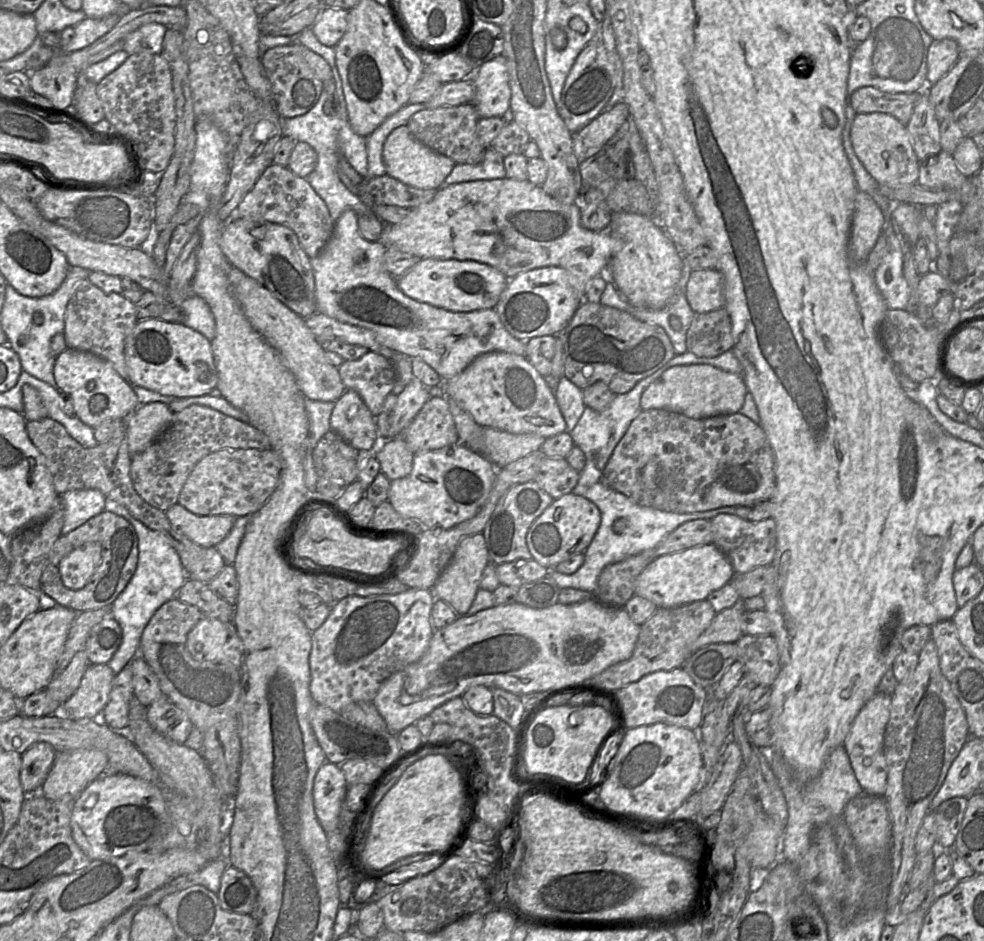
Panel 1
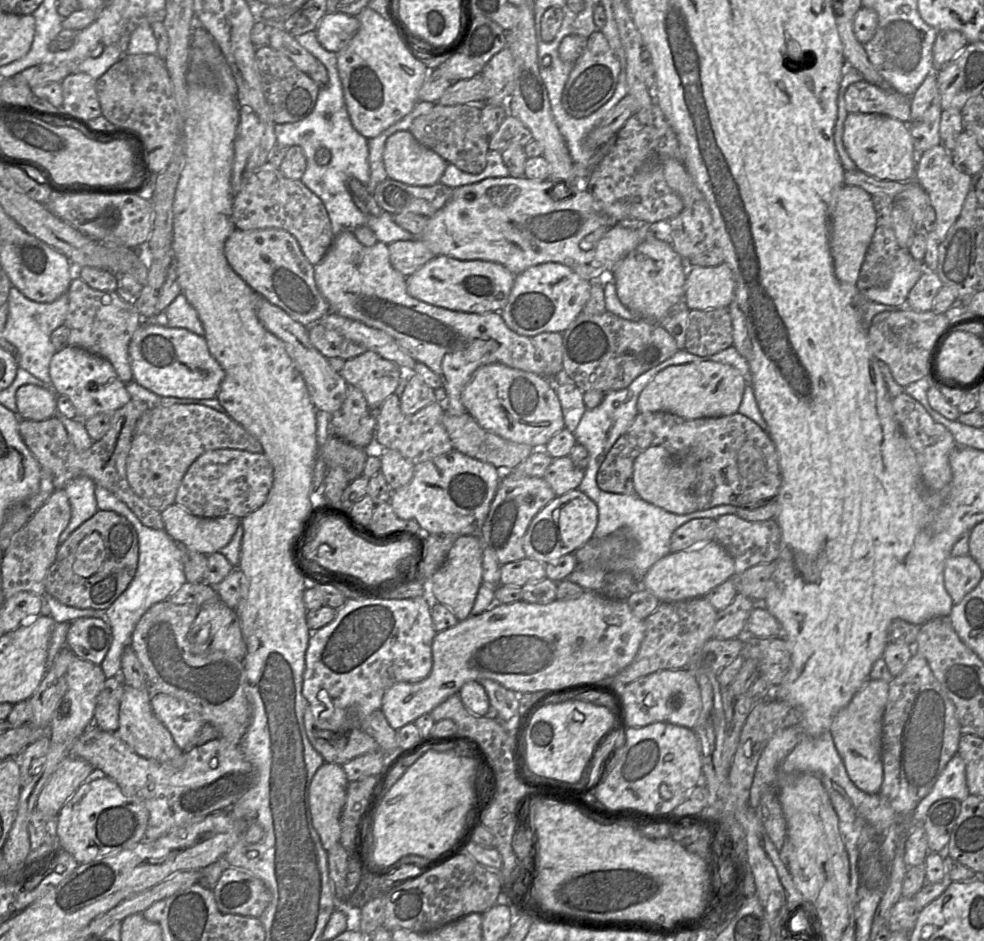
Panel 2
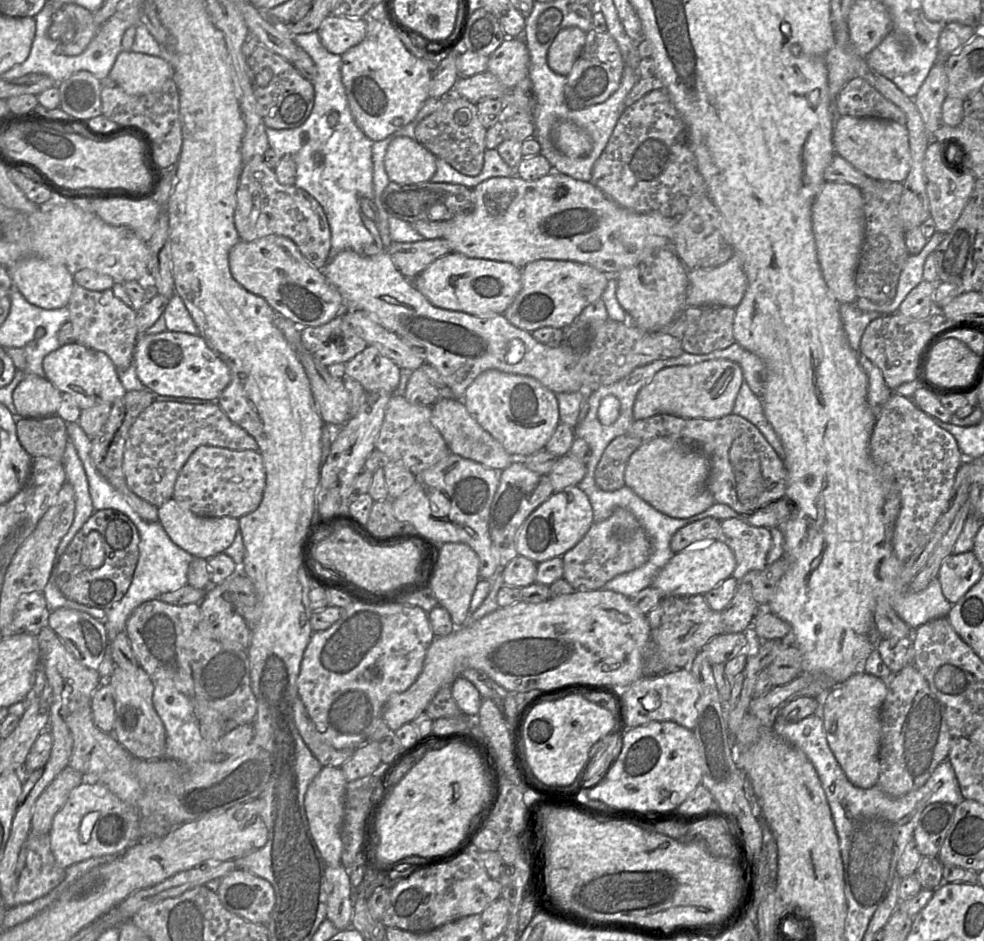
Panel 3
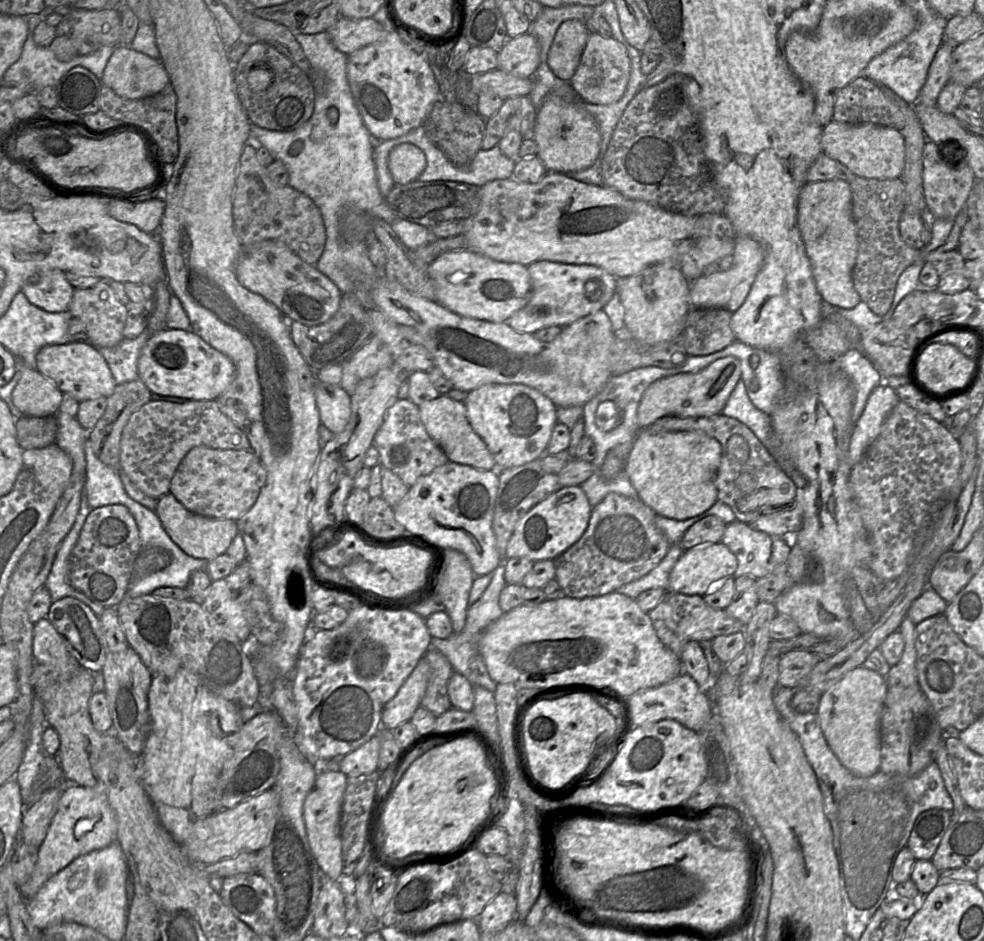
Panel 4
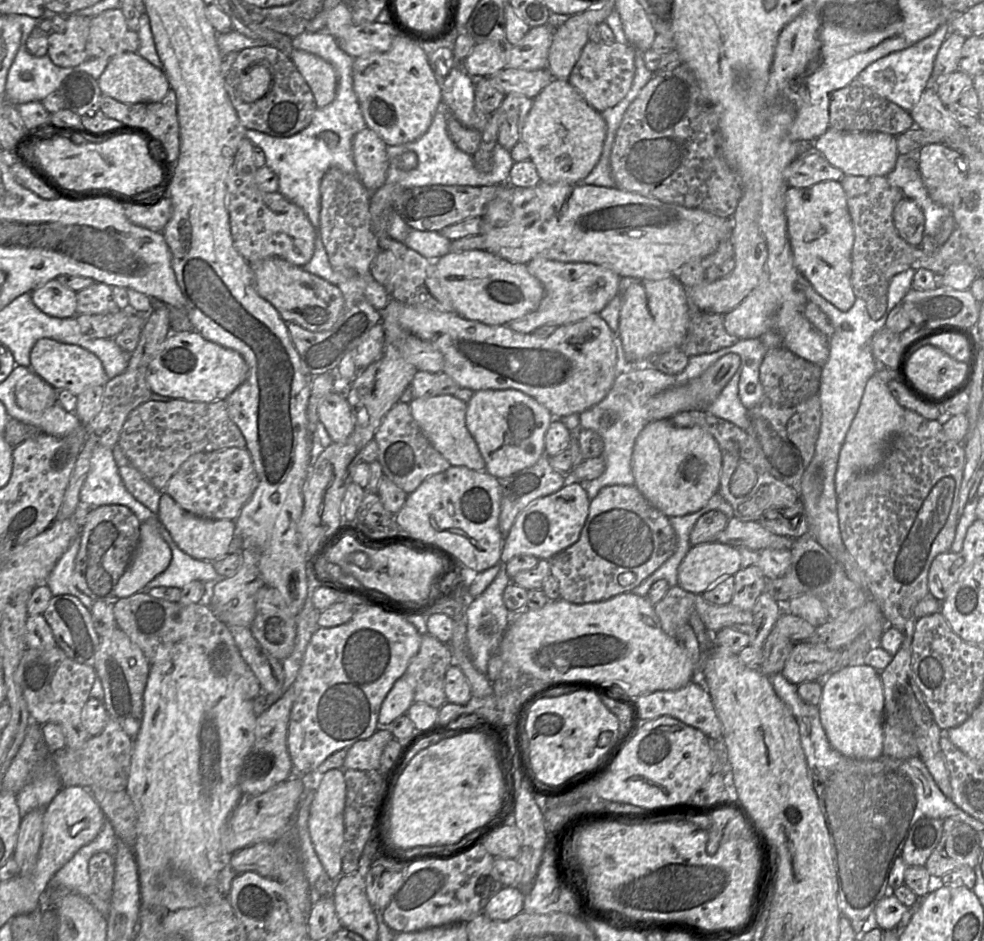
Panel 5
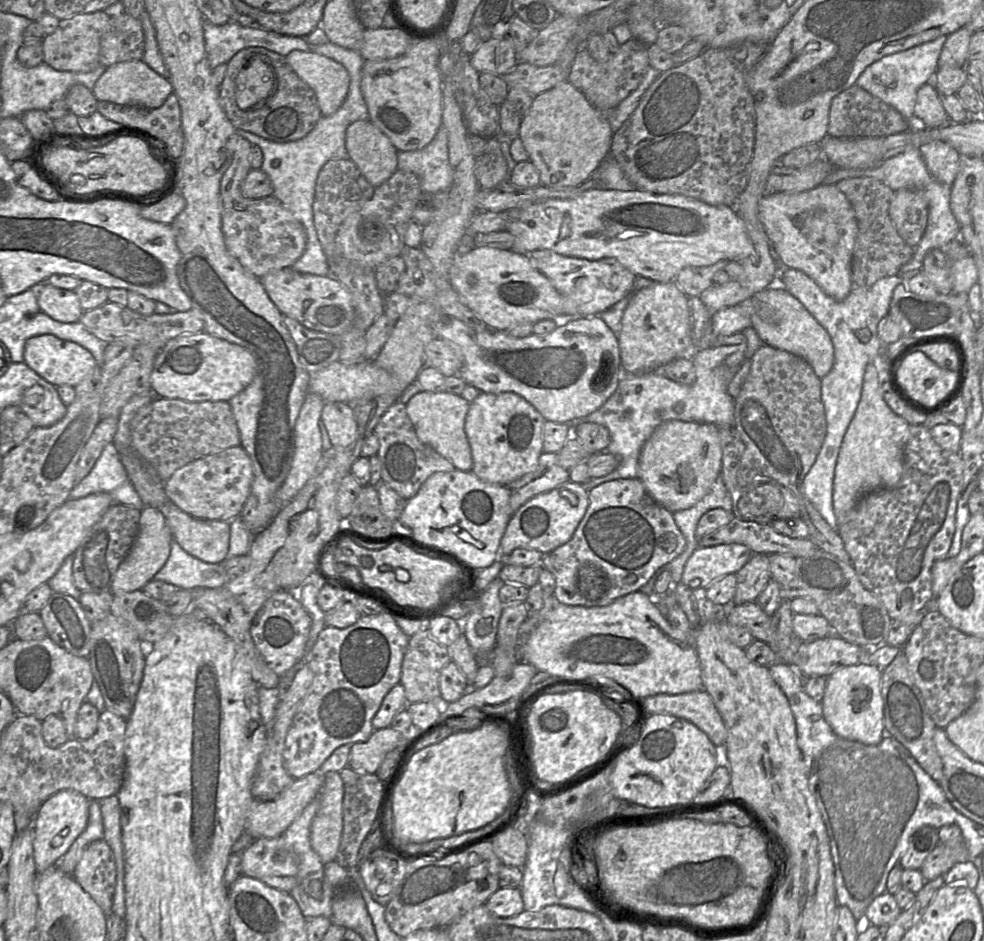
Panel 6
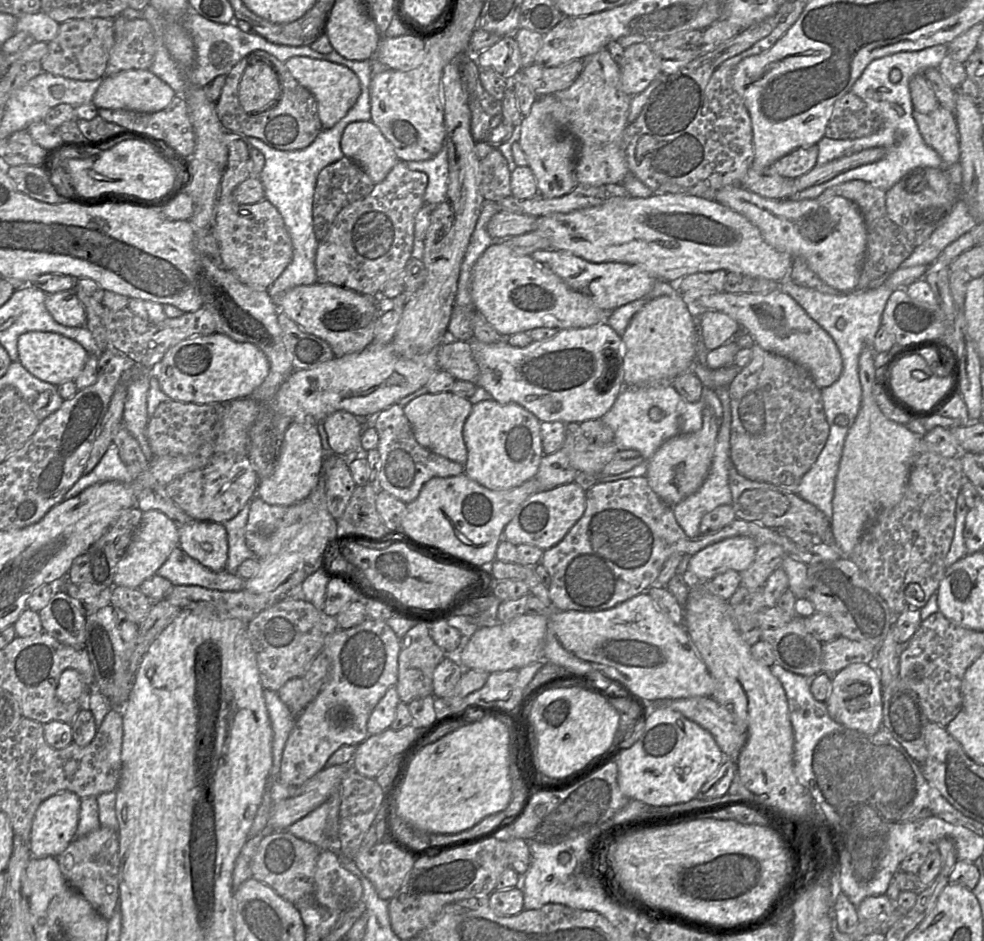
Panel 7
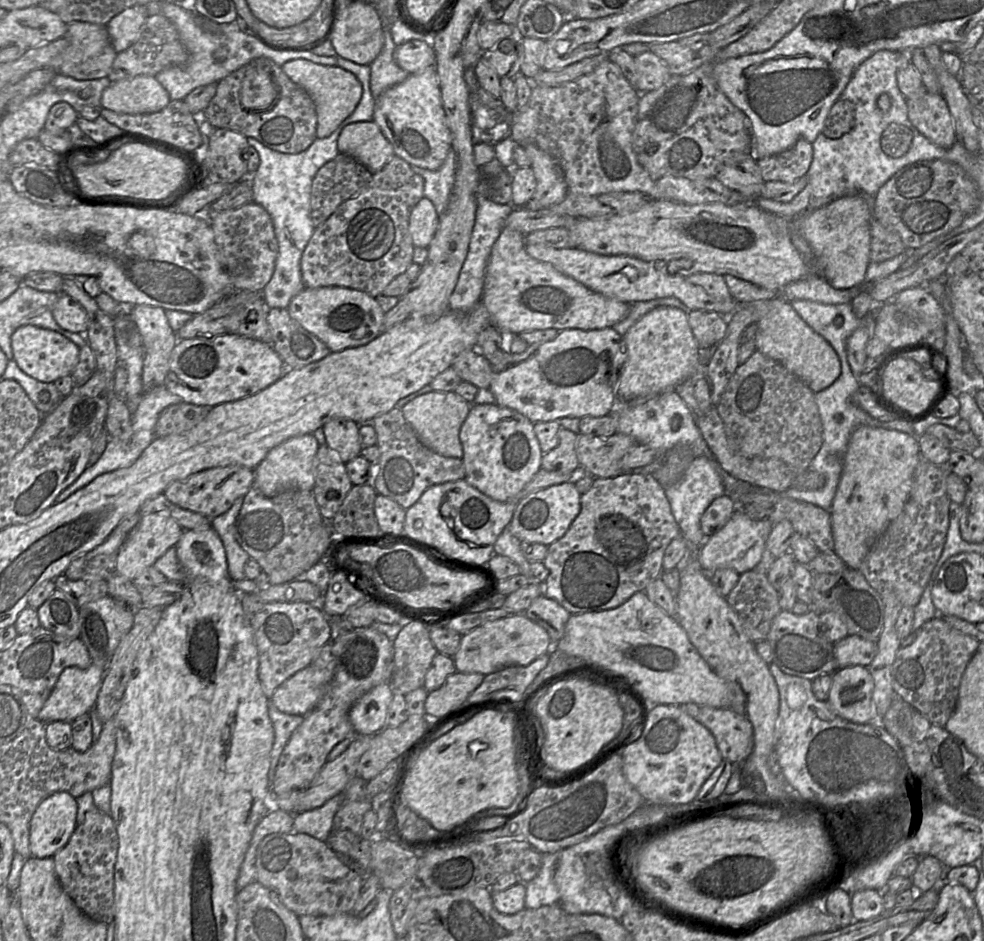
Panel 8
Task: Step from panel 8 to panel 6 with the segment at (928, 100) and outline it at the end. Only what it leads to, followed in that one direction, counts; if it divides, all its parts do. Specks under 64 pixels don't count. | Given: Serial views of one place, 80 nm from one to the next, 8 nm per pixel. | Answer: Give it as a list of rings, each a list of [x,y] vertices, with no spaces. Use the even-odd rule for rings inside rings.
[[[942,141],[923,145],[920,152],[930,174],[938,182],[952,186],[959,172],[959,152]]]

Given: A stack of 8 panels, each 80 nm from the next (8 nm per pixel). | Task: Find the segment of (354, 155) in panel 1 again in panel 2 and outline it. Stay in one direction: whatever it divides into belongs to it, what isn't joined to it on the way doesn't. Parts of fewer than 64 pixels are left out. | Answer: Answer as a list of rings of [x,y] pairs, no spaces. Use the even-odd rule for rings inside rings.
[[[309,31],[296,37],[298,43],[308,52],[315,56],[326,68],[329,82],[320,87],[313,111],[303,120],[294,123],[275,125],[277,144],[291,147],[300,146],[306,157],[306,169],[300,181],[324,204],[332,227],[333,239],[344,230],[354,231],[357,227],[366,226],[366,218],[369,214],[363,213],[353,202],[352,196],[347,189],[347,181],[356,178],[362,184],[367,185],[370,178],[368,163],[368,139],[362,136],[352,125],[346,107],[343,85],[337,67],[337,53],[329,52],[319,43],[316,31]]]

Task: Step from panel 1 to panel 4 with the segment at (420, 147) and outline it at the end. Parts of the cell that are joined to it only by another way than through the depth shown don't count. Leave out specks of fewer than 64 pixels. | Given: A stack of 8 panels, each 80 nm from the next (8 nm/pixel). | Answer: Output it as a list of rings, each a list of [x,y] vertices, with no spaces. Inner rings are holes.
[[[411,143],[394,147],[388,157],[388,168],[395,184],[416,181],[426,167],[424,152]]]

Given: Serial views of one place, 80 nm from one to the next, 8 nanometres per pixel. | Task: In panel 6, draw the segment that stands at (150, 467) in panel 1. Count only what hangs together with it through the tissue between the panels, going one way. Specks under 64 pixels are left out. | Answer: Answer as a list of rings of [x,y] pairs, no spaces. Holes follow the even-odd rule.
[[[157,399],[135,413],[130,431],[135,452],[156,469],[163,482],[195,460],[241,445],[240,431],[231,406],[225,401]]]

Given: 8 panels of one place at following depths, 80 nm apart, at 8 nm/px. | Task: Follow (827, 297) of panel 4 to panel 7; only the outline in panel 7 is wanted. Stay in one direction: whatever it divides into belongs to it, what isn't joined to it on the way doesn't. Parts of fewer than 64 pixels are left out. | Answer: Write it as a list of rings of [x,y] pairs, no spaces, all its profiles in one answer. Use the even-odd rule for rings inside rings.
[[[725,186],[716,192],[716,202],[726,205],[747,218],[760,231],[764,240],[778,251],[793,258],[803,259],[808,267],[827,285],[848,293],[856,288],[859,281],[867,242],[867,230],[859,207],[842,196],[831,199],[770,199],[748,191],[741,186]]]

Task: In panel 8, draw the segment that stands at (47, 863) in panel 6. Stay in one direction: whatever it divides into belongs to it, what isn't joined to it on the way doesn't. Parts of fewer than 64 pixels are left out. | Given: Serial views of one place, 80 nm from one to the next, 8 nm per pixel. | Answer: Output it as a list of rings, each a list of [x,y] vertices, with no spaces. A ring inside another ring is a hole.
[[[65,791],[49,795],[31,818],[29,840],[32,857],[53,857],[68,843],[76,826],[76,798]]]

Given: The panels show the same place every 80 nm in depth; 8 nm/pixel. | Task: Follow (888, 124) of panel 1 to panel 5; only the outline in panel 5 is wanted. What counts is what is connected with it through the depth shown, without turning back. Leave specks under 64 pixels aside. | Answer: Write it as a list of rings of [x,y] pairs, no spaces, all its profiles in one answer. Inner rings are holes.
[[[829,127],[812,144],[815,150],[845,175],[886,177],[895,168],[898,160],[896,137],[881,132],[843,132]]]

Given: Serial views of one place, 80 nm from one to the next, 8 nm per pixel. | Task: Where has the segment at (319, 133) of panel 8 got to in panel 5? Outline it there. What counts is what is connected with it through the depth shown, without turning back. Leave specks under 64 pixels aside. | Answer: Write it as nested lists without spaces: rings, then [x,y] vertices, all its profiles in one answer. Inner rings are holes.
[[[293,50],[290,59],[303,76],[316,100],[318,108],[332,103],[336,97],[337,73],[323,58],[302,50]]]

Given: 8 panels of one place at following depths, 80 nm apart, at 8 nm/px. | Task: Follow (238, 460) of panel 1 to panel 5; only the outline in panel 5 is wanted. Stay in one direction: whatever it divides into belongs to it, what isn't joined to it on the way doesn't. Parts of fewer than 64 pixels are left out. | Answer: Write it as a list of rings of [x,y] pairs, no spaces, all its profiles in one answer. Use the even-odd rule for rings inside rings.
[[[234,447],[190,456],[171,477],[164,493],[192,515],[234,521],[252,497],[257,484],[258,478],[249,451]]]

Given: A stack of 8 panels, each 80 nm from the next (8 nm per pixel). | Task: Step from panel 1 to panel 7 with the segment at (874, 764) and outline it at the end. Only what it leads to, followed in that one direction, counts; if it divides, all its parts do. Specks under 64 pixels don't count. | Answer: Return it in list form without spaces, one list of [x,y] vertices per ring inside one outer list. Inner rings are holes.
[[[852,664],[832,674],[831,689],[825,703],[830,717],[847,728],[874,734],[882,727],[882,686],[878,673],[868,664]]]

